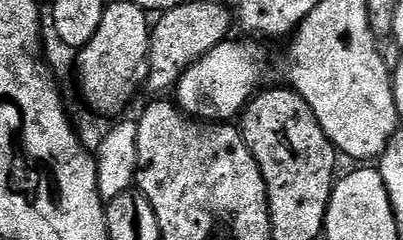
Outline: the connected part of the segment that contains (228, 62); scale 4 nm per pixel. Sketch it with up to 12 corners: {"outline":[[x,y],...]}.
{"outline":[[227,40],[182,74],[191,118],[229,123],[259,93],[266,54]]}

